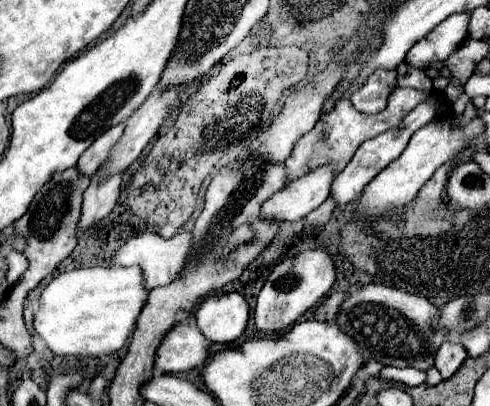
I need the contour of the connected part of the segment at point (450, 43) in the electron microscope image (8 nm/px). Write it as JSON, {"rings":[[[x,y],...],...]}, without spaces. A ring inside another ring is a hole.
{"rings":[[[471,12],[451,14],[407,52],[405,62],[417,70],[425,70],[431,62],[445,62],[457,48],[467,42],[469,18]]]}

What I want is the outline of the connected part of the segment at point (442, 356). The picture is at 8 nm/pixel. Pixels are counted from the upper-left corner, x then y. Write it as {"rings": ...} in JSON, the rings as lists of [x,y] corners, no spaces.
{"rings":[[[443,342],[435,354],[435,368],[441,372],[443,380],[447,380],[459,370],[459,366],[465,362],[465,358],[467,358],[467,350],[463,348],[463,344]]]}

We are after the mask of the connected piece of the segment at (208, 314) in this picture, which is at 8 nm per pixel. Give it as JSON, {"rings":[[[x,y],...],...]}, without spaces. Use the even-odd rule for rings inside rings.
{"rings":[[[237,292],[207,296],[197,312],[195,322],[209,342],[227,344],[241,336],[249,320],[249,306]]]}

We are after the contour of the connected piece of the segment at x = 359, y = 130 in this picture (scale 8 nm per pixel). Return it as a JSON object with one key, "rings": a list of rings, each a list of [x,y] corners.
{"rings":[[[395,88],[395,92],[391,92],[391,96],[389,96],[387,108],[383,112],[371,114],[371,116],[355,112],[349,98],[339,100],[335,110],[329,112],[327,116],[323,116],[323,122],[317,122],[317,126],[311,132],[307,132],[307,136],[303,136],[295,144],[291,156],[285,160],[289,178],[291,180],[301,178],[307,172],[311,172],[311,170],[315,170],[323,164],[333,164],[335,170],[341,172],[345,168],[345,164],[353,158],[353,154],[355,154],[355,150],[359,148],[361,142],[365,142],[367,138],[379,136],[381,132],[385,132],[389,128],[399,126],[399,120],[403,120],[403,116],[407,116],[407,112],[411,112],[419,102],[423,102],[427,98],[429,96],[425,96],[425,92],[417,92],[417,90],[411,90],[411,88]]]}

